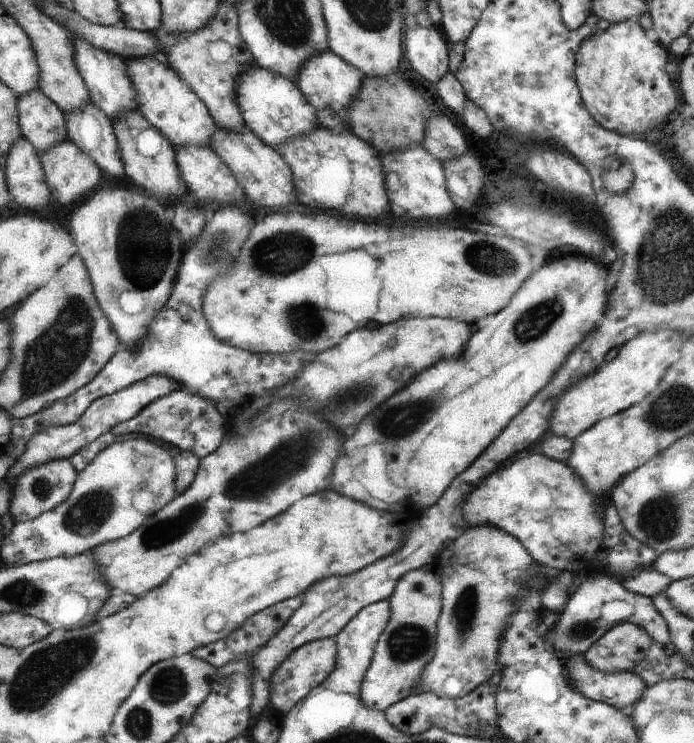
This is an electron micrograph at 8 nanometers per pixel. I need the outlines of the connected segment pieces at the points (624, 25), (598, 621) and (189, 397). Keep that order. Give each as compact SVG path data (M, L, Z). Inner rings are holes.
M634 19L613 24L605 31L594 33L592 37L582 41L576 53L574 72L578 88L582 92L584 106L590 106L590 114L594 114L594 118L602 122L604 128L614 130L618 134L640 134L658 126L678 106L676 90L666 74L666 62L666 50L660 44L656 44L656 41L648 40L646 32Z
M593 568L593 575L569 597L557 621L545 632L544 638L545 642L549 643L548 648L554 650L563 660L568 660L574 655L584 655L607 630L620 623L635 623L647 631L657 643L672 644L667 622L654 608L651 597L626 590L620 580L604 570Z
M186 388L172 391L165 397L156 399L132 420L116 425L114 434L147 434L162 442L170 442L181 451L191 452L198 458L208 456L214 452L225 435L224 421L226 417L218 413L216 404L199 394L194 394Z

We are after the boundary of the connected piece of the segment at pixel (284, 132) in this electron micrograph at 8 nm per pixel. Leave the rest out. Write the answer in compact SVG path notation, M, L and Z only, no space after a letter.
M256 64L238 80L236 92L238 104L244 114L246 128L249 128L262 142L277 150L278 145L296 136L305 136L320 126L317 111L293 79L273 73Z

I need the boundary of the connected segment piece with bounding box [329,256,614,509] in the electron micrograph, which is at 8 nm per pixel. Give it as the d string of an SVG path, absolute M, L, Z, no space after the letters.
M566 256L548 266L542 266L525 280L513 300L500 313L491 315L496 316L490 318L492 326L484 326L482 322L482 326L472 333L464 352L426 369L406 388L397 390L386 400L386 406L378 406L378 410L374 410L374 414L370 414L370 418L358 426L358 434L352 434L346 438L346 442L342 442L342 452L336 460L329 488L378 508L378 499L366 494L364 486L360 486L361 482L354 476L354 470L364 461L362 448L378 440L392 444L390 478L398 486L414 488L414 498L420 500L420 505L425 509L434 505L453 481L497 440L512 418L552 381L557 370L568 360L569 354L600 326L609 312L613 288L610 284L610 266L606 268L584 256Z

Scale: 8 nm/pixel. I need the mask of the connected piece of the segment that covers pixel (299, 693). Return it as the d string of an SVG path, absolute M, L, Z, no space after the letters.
M333 637L318 639L298 648L274 674L271 684L273 707L284 714L296 708L336 668L336 655L337 644Z

